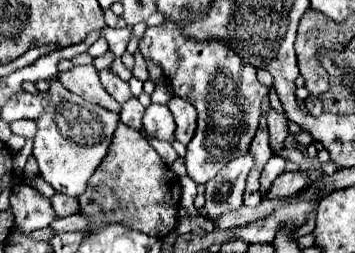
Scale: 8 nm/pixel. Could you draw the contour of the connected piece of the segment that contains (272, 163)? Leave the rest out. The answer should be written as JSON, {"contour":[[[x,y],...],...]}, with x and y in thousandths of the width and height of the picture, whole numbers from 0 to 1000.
{"contour":[[[766,613],[766,621],[755,628],[755,644],[749,644],[744,668],[738,668],[738,700],[732,700],[732,763],[738,763],[738,771],[761,747],[766,715],[772,715],[789,684],[800,684],[800,668],[806,668],[806,636],[800,636],[794,621]]]}

